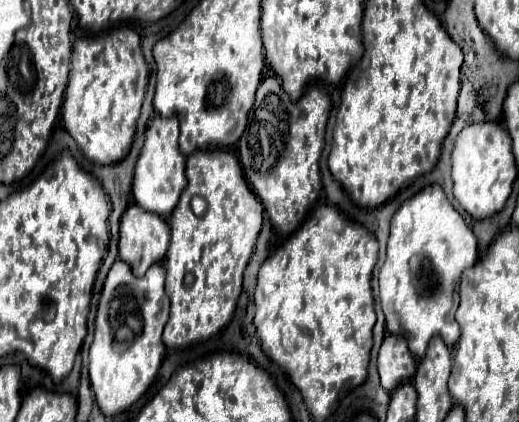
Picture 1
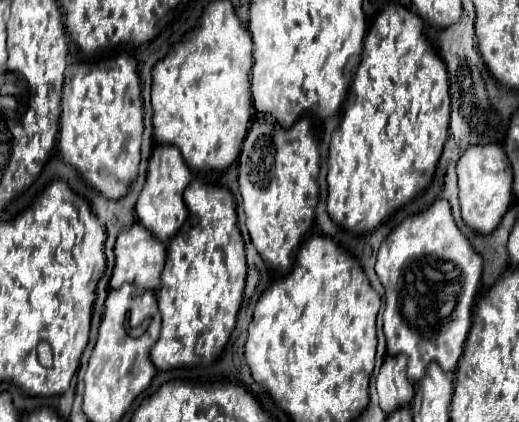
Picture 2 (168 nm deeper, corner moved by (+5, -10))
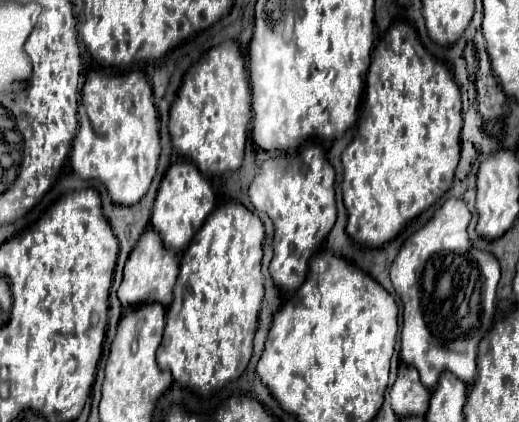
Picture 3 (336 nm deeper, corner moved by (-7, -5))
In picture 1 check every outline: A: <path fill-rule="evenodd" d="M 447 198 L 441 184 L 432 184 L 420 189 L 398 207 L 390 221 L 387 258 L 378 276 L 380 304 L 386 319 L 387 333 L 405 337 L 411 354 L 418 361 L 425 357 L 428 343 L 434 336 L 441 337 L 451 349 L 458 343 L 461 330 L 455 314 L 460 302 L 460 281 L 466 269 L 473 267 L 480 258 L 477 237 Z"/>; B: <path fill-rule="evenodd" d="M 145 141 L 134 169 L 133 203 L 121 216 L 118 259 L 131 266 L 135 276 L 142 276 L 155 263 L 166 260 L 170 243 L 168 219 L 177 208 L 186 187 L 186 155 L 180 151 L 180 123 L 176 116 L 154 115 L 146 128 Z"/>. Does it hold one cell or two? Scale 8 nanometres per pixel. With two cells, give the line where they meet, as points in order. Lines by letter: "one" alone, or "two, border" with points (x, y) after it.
A: one
B: two, border (133, 203), (150, 212), (167, 220)

